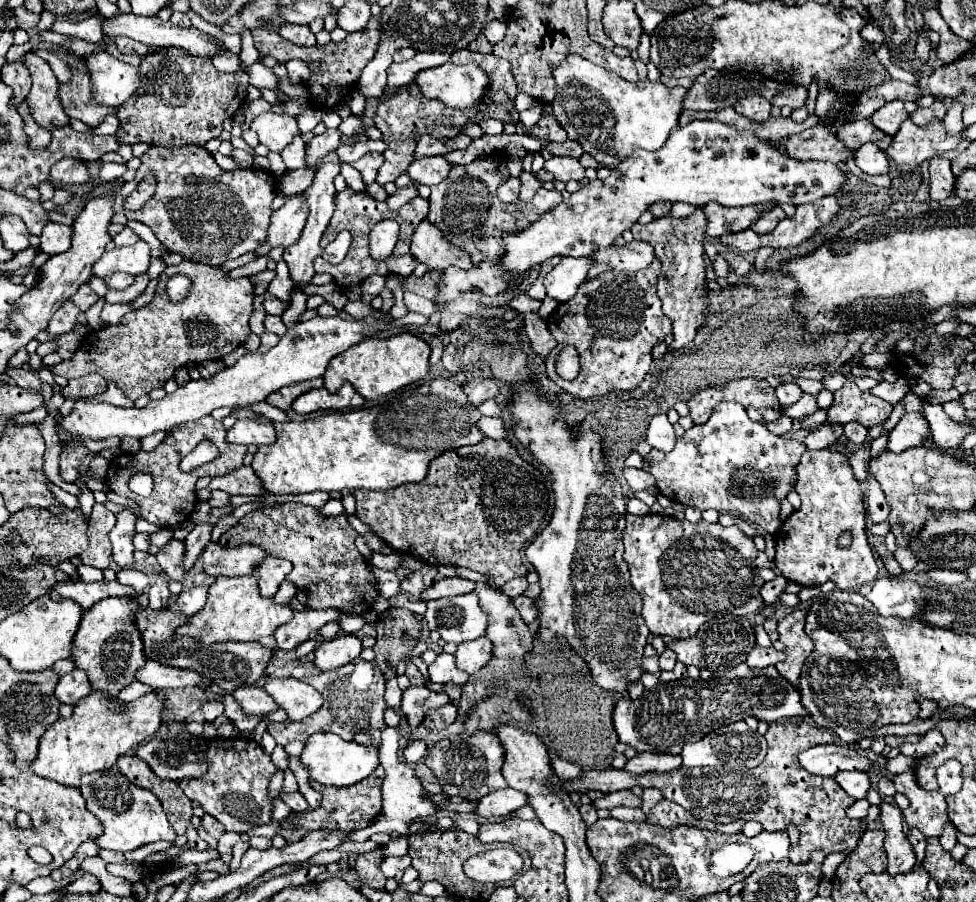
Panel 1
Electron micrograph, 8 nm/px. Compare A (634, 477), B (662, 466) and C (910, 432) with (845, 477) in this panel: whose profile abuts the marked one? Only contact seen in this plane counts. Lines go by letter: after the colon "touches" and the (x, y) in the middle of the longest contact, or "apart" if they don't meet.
A: apart
B: touches (796, 469)
C: apart

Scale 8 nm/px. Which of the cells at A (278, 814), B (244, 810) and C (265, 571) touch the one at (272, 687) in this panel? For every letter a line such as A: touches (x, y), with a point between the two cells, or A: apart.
A: apart
B: apart
C: apart

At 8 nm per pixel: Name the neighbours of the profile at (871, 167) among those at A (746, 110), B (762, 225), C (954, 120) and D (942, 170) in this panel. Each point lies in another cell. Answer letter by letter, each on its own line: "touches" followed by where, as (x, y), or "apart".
A: apart
B: apart
C: apart
D: apart

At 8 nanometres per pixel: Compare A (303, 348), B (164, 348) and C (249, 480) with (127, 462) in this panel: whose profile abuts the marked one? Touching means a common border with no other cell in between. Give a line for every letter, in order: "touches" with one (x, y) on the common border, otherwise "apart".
A: touches (188, 421)
B: apart
C: touches (227, 473)

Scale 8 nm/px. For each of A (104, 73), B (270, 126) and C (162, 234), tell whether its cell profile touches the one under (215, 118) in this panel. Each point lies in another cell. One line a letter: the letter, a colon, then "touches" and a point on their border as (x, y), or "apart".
A: touches (133, 92)
B: apart
C: touches (178, 147)

